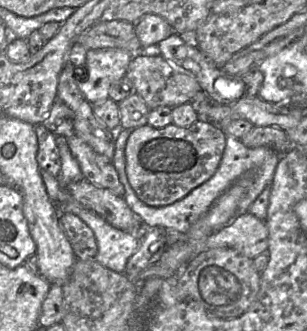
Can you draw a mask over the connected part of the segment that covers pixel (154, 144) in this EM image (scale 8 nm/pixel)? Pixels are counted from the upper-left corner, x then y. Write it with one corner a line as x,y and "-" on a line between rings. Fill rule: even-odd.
197,119
188,127
174,123
163,128
148,124
136,127
125,147
126,175
138,198
150,206
170,205
207,181
221,161
227,135
223,129
207,120

